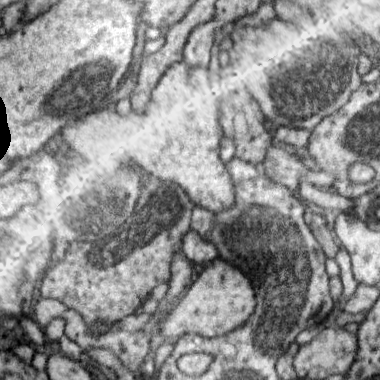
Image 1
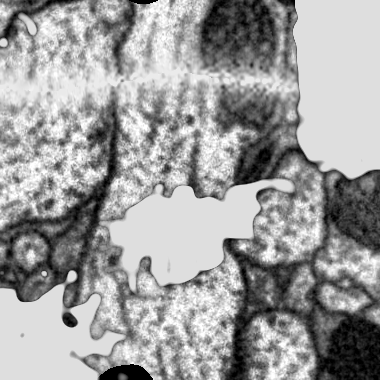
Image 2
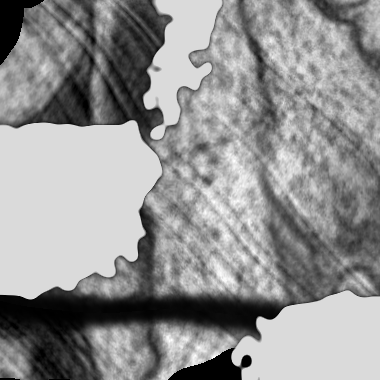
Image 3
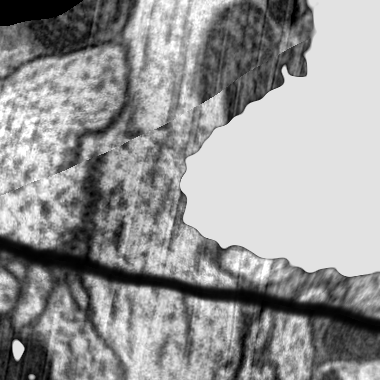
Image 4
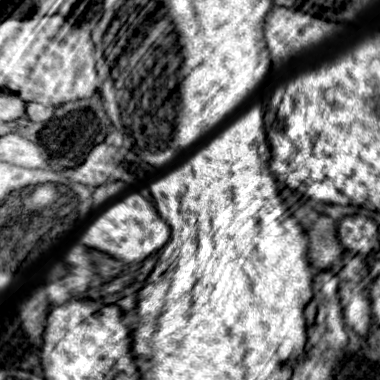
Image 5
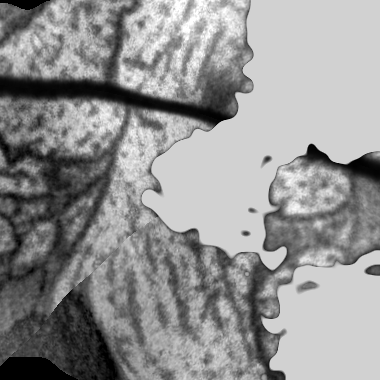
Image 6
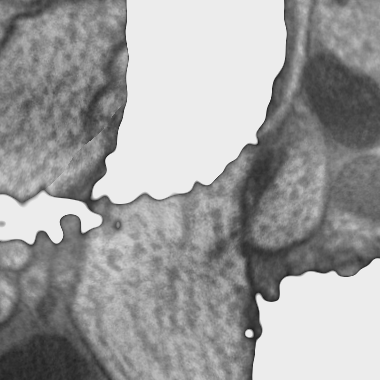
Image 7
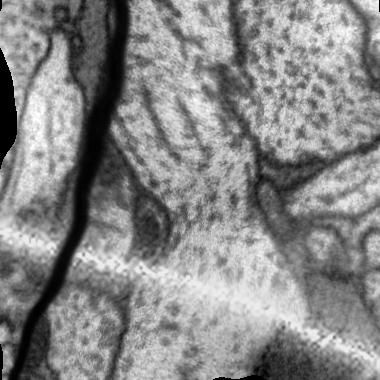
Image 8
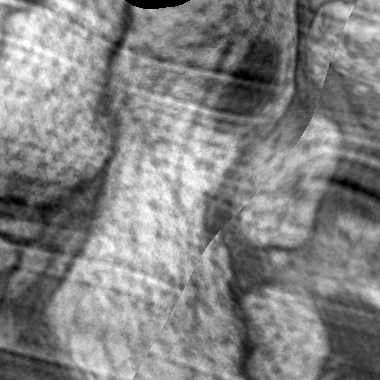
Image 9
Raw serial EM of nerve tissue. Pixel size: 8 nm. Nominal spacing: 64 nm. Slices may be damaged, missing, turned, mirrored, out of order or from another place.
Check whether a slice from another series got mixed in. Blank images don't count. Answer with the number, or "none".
1

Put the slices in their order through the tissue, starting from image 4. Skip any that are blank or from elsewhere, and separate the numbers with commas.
4, 5, 2, 7, 3, 9, 6, 8

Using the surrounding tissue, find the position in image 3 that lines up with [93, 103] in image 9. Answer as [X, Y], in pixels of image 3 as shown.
[274, 101]

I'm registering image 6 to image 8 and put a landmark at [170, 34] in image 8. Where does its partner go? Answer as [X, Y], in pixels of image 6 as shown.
[171, 66]

